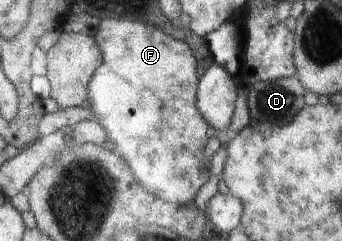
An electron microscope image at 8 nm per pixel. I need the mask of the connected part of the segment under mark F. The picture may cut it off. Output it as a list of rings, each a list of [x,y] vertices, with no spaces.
[[[105,18],[93,30],[94,38],[104,56],[102,66],[90,80],[90,106],[96,122],[106,130],[108,140],[114,144],[114,154],[126,160],[134,170],[138,184],[160,200],[172,204],[190,204],[210,177],[210,162],[206,160],[208,122],[196,108],[196,84],[199,84],[198,66],[186,42],[170,38],[146,22],[132,22]]]

